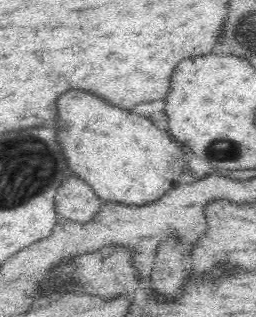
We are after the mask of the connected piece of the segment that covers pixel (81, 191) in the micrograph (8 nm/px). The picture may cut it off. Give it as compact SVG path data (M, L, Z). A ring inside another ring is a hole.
M70 177L62 183L55 202L58 217L75 222L92 221L102 203L92 187L78 177Z

